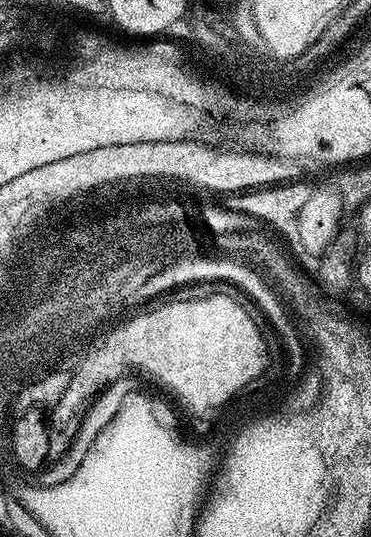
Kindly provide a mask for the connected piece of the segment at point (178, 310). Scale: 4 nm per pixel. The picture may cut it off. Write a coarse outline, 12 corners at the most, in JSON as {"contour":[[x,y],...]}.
{"contour":[[228,295],[176,299],[111,328],[56,411],[76,434],[104,383],[144,367],[196,413],[270,362]]}

